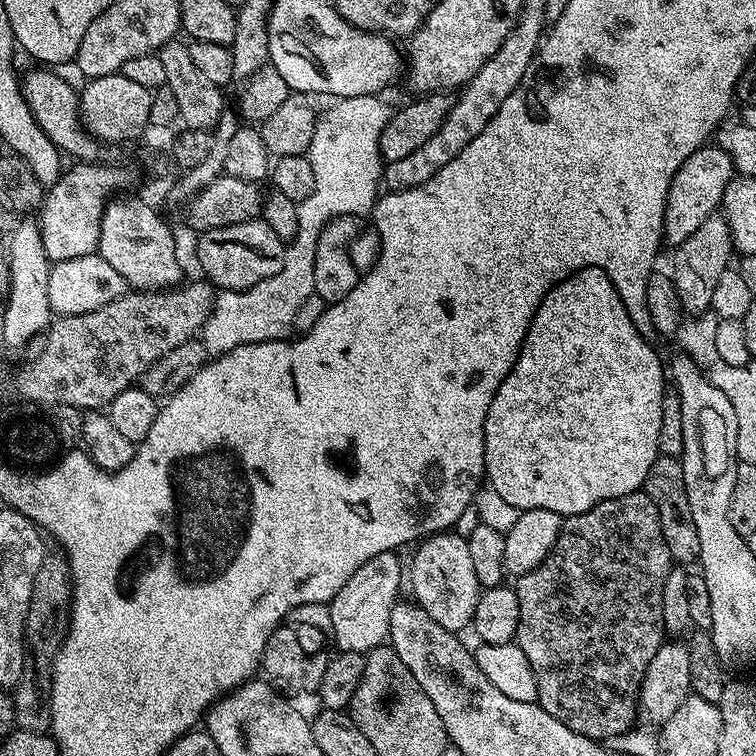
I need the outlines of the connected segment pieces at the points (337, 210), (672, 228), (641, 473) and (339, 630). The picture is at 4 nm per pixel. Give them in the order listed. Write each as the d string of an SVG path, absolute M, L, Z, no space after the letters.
M379 95L345 96L337 99L333 108L319 113L314 126L314 138L306 153L310 167L314 169L314 194L297 204L297 232L284 250L282 270L270 278L262 278L254 286L244 288L240 292L220 290L216 293L216 302L212 307L210 318L206 318L198 339L205 347L207 355L215 358L234 350L243 344L257 344L267 340L283 340L293 331L294 314L300 309L302 302L314 293L314 250L318 246L318 234L339 216L359 216L371 213L378 199L378 191L382 184L382 159L379 152L379 139L383 127L390 115L390 107Z
M702 146L694 154L690 154L690 158L686 158L686 162L682 162L680 169L672 176L670 190L666 194L666 210L664 211L665 241L669 245L672 243L672 246L678 246L682 242L686 242L686 238L690 238L690 234L694 234L694 230L698 230L698 226L702 226L702 222L706 222L706 218L713 215L723 205L726 186L730 186L733 179L732 159L730 154L726 154L726 150L722 150L718 146Z
M583 268L553 286L542 298L530 322L518 358L510 374L506 374L506 378L498 386L488 407L484 423L484 474L487 483L491 484L498 494L502 494L506 502L519 510L552 510L563 518L582 514L598 506L598 502L641 491L650 466L656 461L660 451L658 426L662 426L662 398L666 391L666 368L665 365L664 368L660 365L660 356L652 347L649 341L643 340L638 334L618 290L601 268Z
M396 552L374 554L370 562L358 566L350 574L350 582L334 594L328 604L330 622L332 623L333 645L342 652L369 653L387 641L390 630L390 610L401 599L400 593L400 560Z

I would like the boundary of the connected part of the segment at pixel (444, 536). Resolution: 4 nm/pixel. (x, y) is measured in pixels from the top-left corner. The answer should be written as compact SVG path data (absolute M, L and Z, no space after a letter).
M445 530L423 537L416 546L416 553L412 556L411 593L415 603L420 604L438 626L446 626L446 630L457 634L463 633L463 628L471 625L482 591L478 574L474 574L467 539L457 536L455 531Z

